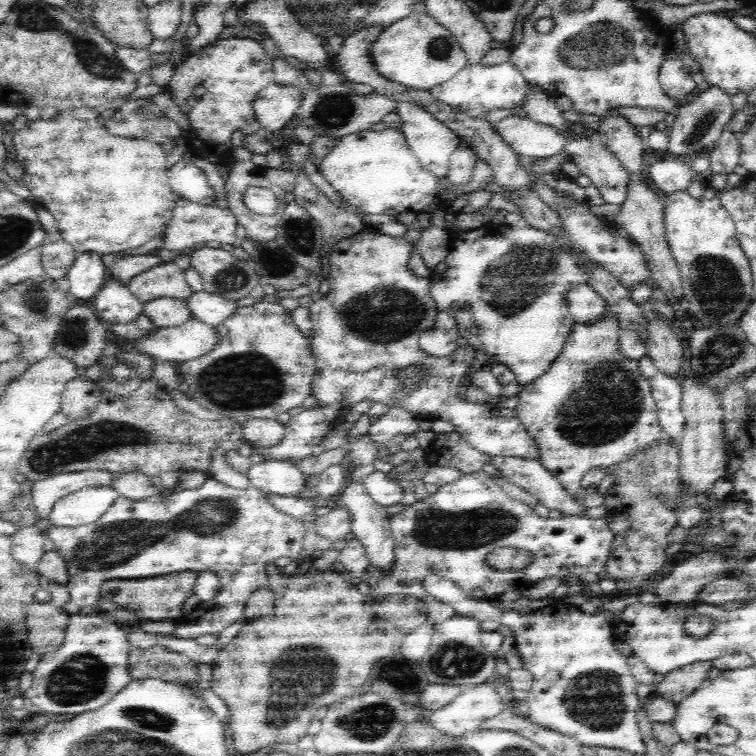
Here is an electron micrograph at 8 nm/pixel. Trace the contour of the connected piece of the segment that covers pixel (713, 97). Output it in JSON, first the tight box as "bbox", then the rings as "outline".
{"bbox":[667,86,733,159],"outline":[[[710,86],[696,101],[688,102],[676,109],[674,124],[667,132],[667,156],[680,159],[682,156],[692,154],[692,152],[701,153],[707,146],[715,144],[721,130],[728,127],[728,122],[733,117],[733,114],[730,96],[719,88]]]}

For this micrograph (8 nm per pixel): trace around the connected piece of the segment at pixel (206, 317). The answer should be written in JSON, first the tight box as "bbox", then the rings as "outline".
{"bbox":[186,291,241,326],"outline":[[[205,291],[195,293],[186,301],[193,319],[220,326],[230,320],[241,308],[236,301]]]}

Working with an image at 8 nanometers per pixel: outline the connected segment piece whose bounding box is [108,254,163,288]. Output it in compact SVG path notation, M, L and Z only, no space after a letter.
M126 255L113 260L108 271L108 278L120 281L120 285L127 288L136 276L162 263L160 257L156 255Z

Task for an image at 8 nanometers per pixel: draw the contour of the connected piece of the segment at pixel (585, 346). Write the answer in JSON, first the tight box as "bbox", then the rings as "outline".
{"bbox":[516,313,662,500],"outline":[[[612,313],[608,319],[596,324],[575,323],[572,335],[552,366],[538,380],[524,386],[518,394],[516,417],[536,441],[537,459],[574,500],[578,500],[578,494],[583,492],[581,478],[586,471],[594,467],[609,467],[636,449],[661,438],[662,429],[649,380],[640,375],[638,361],[620,355],[618,326],[618,319]]]}

